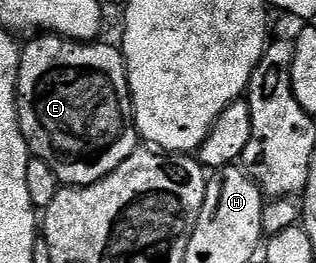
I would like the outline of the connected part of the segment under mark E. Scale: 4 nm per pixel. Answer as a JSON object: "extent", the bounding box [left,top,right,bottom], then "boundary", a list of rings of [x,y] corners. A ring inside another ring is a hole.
{"extent":[17,34,139,188],"boundary":[[[41,34],[33,39],[37,38],[38,40],[33,40],[29,45],[24,45],[21,48],[21,65],[17,75],[17,120],[21,123],[21,133],[25,141],[29,143],[30,153],[36,159],[47,162],[47,166],[51,166],[51,170],[55,170],[58,181],[62,185],[85,188],[89,184],[107,178],[107,174],[111,174],[120,164],[127,162],[127,158],[131,158],[139,148],[137,123],[133,117],[133,99],[129,89],[129,71],[125,65],[125,54],[120,47],[113,45],[112,48],[109,44],[101,44],[102,42],[68,40],[66,36],[56,34]]]}

